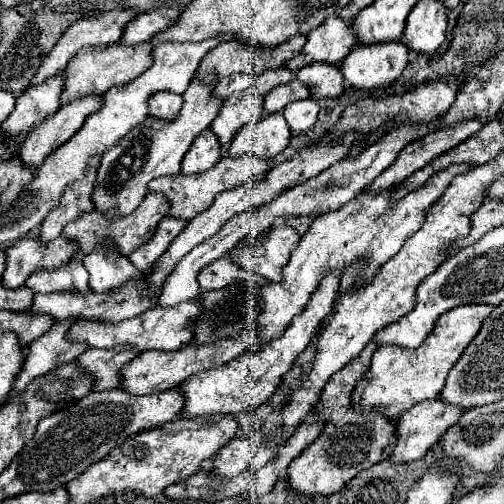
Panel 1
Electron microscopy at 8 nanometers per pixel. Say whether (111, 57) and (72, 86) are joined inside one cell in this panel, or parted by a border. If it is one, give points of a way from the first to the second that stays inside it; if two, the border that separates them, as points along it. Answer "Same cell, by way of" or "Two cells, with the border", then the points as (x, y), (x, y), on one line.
Same cell, by way of (91, 70)

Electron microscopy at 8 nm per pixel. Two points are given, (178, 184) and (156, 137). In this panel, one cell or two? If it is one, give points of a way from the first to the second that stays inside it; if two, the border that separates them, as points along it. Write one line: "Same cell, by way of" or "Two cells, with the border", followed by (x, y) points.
Two cells, with the border (148, 192), (147, 185), (151, 181), (153, 181), (153, 179), (180, 174)

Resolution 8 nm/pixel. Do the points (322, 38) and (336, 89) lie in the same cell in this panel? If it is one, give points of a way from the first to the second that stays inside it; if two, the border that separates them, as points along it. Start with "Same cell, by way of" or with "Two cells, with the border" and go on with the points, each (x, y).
Two cells, with the border (295, 75), (301, 69), (303, 69), (303, 67), (313, 66), (315, 63), (322, 63), (323, 65), (339, 67)

